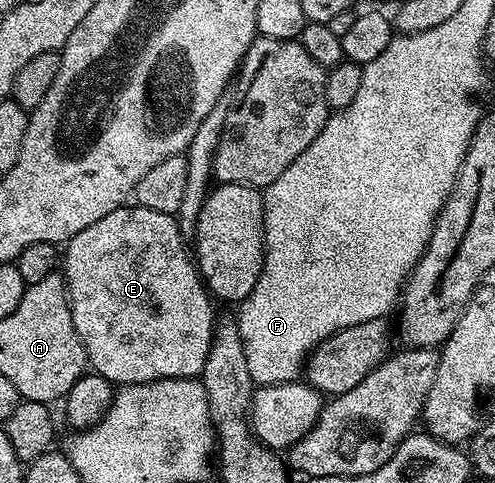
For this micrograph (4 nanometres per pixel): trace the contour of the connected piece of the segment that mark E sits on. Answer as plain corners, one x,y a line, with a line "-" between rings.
125,204
114,208
114,212
102,216
102,220
90,224
90,228
82,228
82,232
78,232
78,236
74,236
66,243
62,250
62,273
64,285
68,288
68,303
74,320
74,332
78,332
78,340
82,340
82,348
88,357
88,366
107,382
122,387
146,384
163,378
196,378
203,375
206,356
210,352
212,343
212,334
216,330
218,314
212,311
213,299
201,279
199,269
190,253
189,243
180,230
175,213
146,208
139,204

